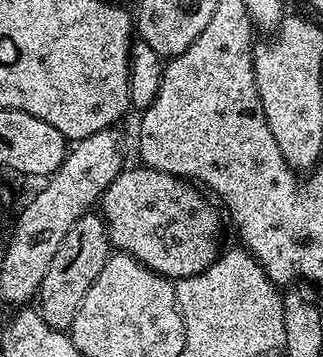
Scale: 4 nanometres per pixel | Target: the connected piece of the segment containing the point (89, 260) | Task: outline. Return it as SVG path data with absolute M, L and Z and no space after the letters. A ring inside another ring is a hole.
M101 214L80 216L76 225L68 229L64 241L60 241L60 249L56 249L56 254L48 264L48 273L44 273L44 281L38 287L36 310L42 320L57 331L66 331L80 309L80 301L84 301L84 293L92 289L92 281L100 277L100 269L104 269L111 254L110 238L106 236L106 225L102 222Z

